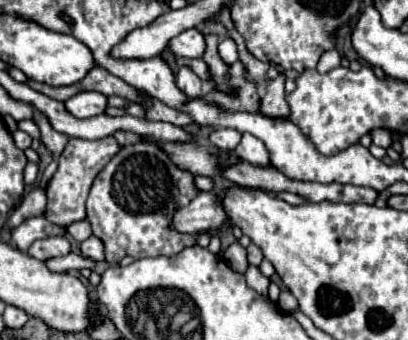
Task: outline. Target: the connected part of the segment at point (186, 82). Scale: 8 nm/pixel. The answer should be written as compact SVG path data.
M180 68L176 74L176 86L188 96L188 98L198 98L202 90L202 80L190 70L190 68Z

